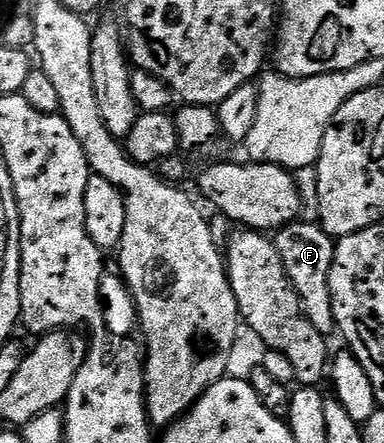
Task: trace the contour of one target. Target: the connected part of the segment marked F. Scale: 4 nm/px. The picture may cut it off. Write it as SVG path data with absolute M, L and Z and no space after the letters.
M295 220L273 235L274 247L280 252L280 260L286 269L290 286L302 302L302 310L308 316L312 328L330 336L335 333L336 323L332 312L330 295L330 273L334 263L335 239L322 229L321 225Z

